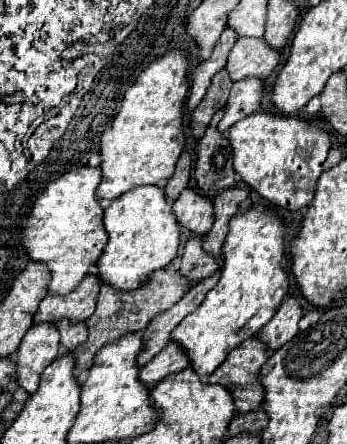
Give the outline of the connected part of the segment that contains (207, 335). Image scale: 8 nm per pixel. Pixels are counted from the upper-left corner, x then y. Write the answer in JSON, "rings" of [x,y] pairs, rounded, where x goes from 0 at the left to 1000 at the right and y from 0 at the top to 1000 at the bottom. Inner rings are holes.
{"rings":[[[718,466],[706,480],[683,480],[666,493],[660,529],[654,529],[654,538],[643,547],[648,597],[637,606],[637,628],[591,664],[585,682],[550,709],[539,709],[539,718],[527,718],[527,727],[516,727],[516,736],[504,741],[504,755],[499,755],[499,768],[510,768],[533,786],[533,795],[550,809],[550,827],[579,849],[608,845],[648,813],[648,804],[654,804],[654,795],[666,786],[695,777],[706,764],[741,755],[758,741],[758,732],[769,723],[781,723],[781,714],[804,696],[816,669],[833,655],[833,624],[827,624],[827,610],[816,606],[816,588],[821,588],[821,520],[827,520],[827,507],[821,507],[816,489],[804,489],[804,480],[787,475],[787,471],[741,475],[741,471]]]}

